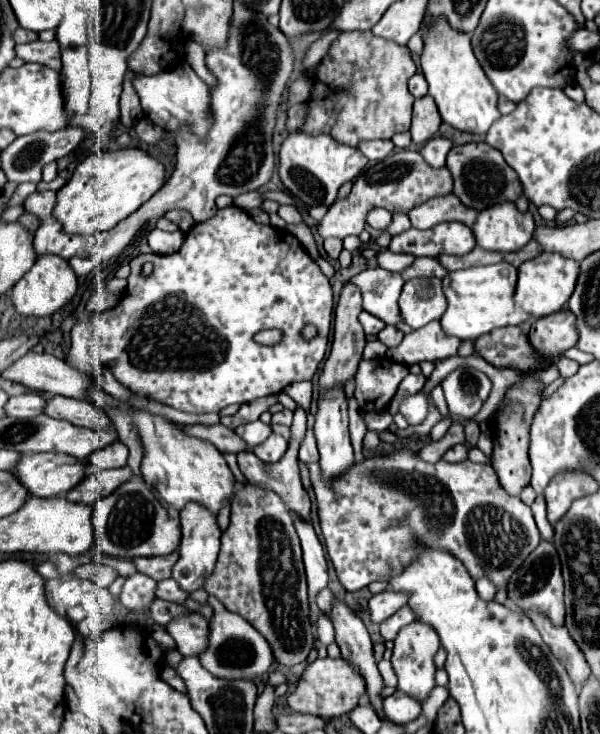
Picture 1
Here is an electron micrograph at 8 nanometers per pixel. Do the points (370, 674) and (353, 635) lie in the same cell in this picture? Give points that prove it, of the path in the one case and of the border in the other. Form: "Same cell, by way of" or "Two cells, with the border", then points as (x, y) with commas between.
Same cell, by way of (364, 662)

